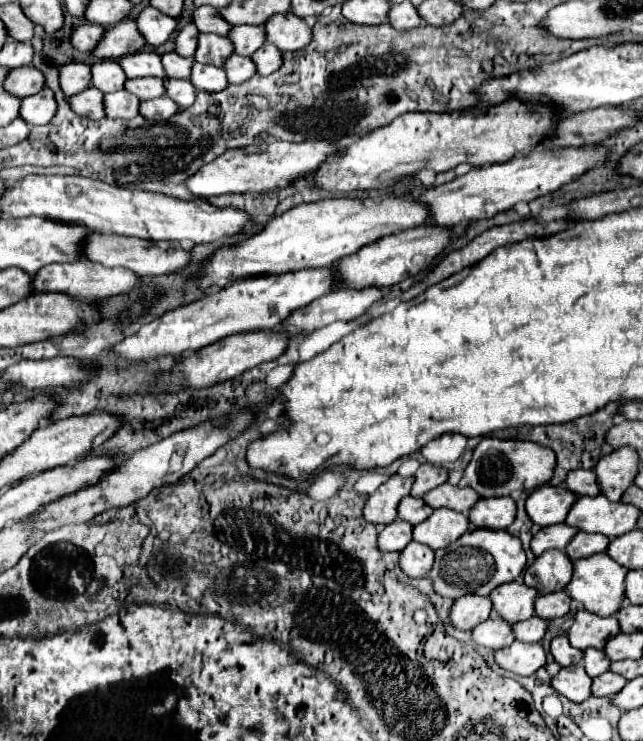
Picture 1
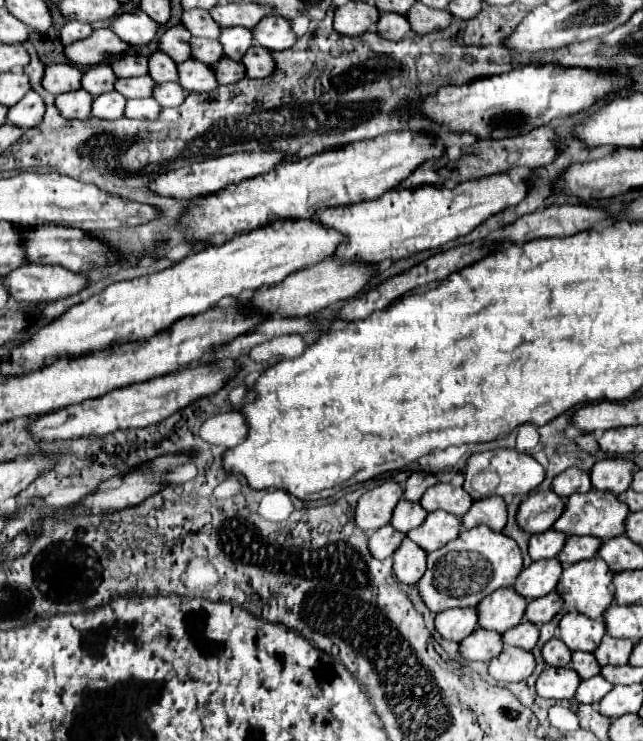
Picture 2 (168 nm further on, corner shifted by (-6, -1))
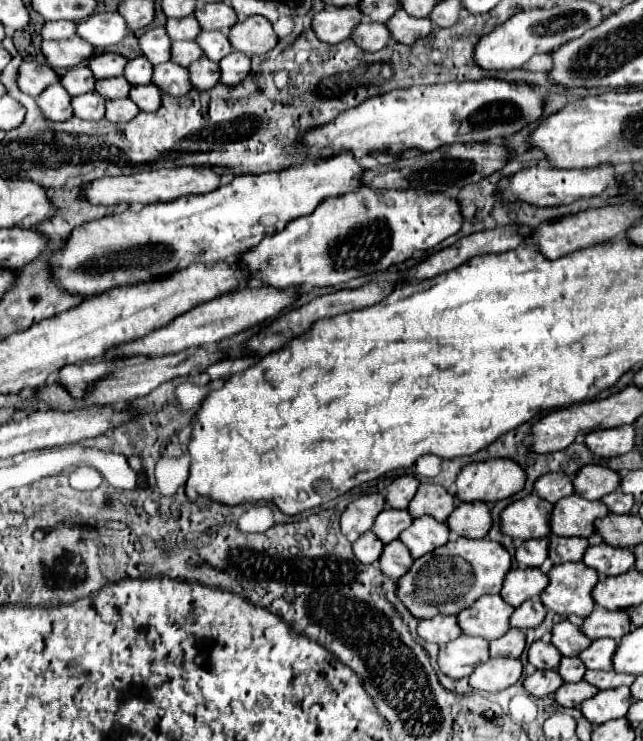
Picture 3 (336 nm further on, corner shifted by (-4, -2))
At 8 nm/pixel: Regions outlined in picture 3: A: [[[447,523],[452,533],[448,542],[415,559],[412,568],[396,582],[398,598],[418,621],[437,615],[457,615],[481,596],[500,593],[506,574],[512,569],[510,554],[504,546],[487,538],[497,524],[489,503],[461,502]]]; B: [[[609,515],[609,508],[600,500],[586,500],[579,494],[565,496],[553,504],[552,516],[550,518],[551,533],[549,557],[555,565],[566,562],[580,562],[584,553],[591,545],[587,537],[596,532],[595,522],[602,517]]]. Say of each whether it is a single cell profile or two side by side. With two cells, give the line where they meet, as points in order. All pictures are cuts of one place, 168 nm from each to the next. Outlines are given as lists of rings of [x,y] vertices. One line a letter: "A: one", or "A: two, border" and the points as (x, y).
A: two, border (452, 535), (462, 535), (467, 538), (486, 537)
B: two, border (551, 533), (559, 536), (581, 536), (586, 538)

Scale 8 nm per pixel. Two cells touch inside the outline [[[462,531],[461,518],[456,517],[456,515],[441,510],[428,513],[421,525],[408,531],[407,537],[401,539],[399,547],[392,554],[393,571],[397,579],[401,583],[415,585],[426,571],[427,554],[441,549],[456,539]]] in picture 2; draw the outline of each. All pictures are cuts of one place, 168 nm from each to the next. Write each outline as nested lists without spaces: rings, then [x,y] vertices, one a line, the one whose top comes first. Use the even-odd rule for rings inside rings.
[[[437,510],[428,513],[421,525],[408,531],[407,537],[428,554],[456,539],[462,531],[461,518]]]
[[[408,537],[401,539],[391,558],[393,571],[401,583],[415,585],[426,571],[427,554]]]

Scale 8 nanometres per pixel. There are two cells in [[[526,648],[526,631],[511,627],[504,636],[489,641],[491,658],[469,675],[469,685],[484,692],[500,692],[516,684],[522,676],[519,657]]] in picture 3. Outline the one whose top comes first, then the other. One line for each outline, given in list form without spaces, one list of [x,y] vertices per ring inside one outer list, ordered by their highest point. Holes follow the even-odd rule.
[[[511,627],[504,636],[489,641],[491,658],[519,658],[526,648],[526,631]]]
[[[489,658],[469,675],[469,685],[484,692],[500,692],[516,684],[522,676],[523,665],[519,658]]]

